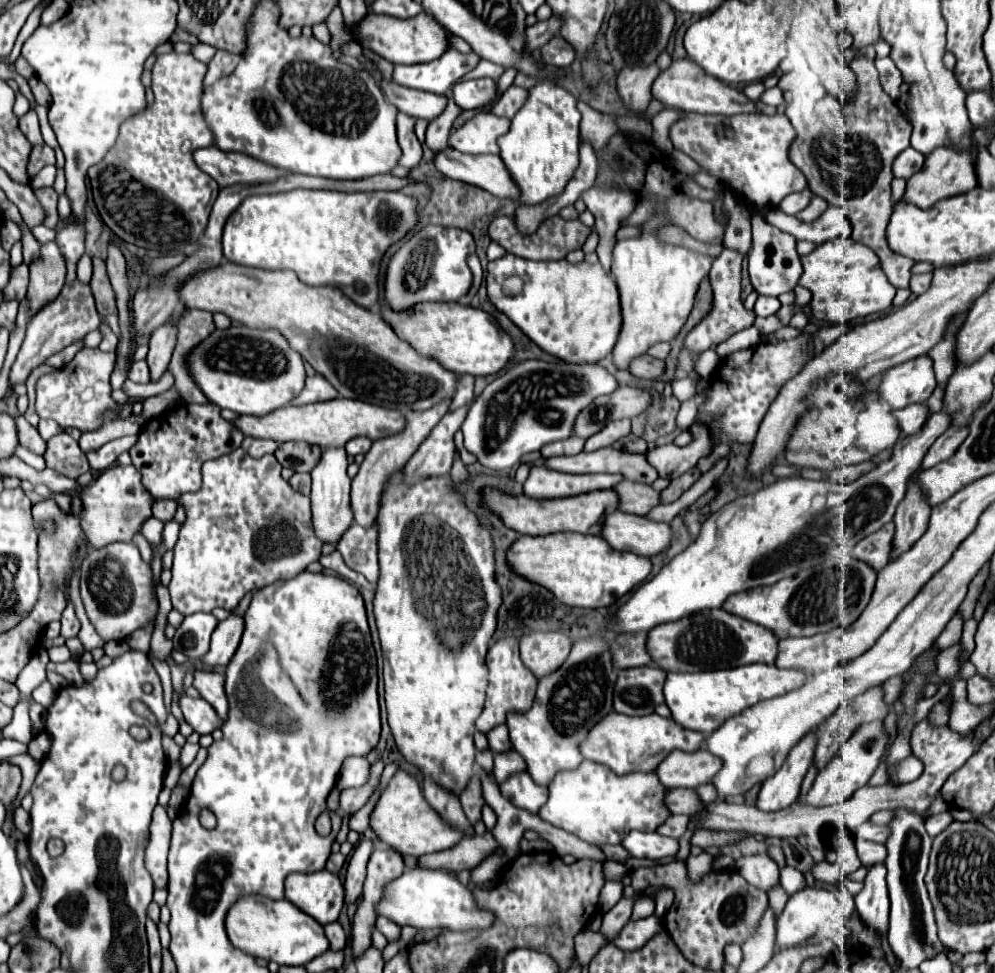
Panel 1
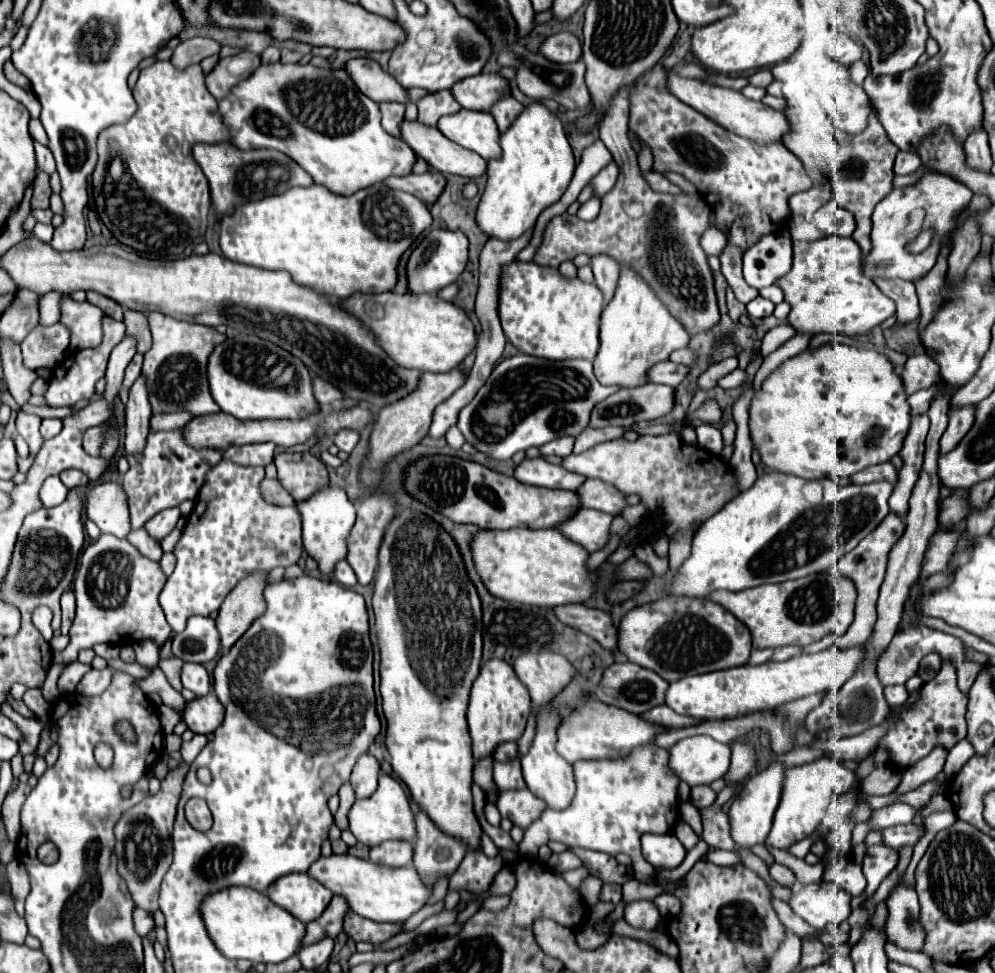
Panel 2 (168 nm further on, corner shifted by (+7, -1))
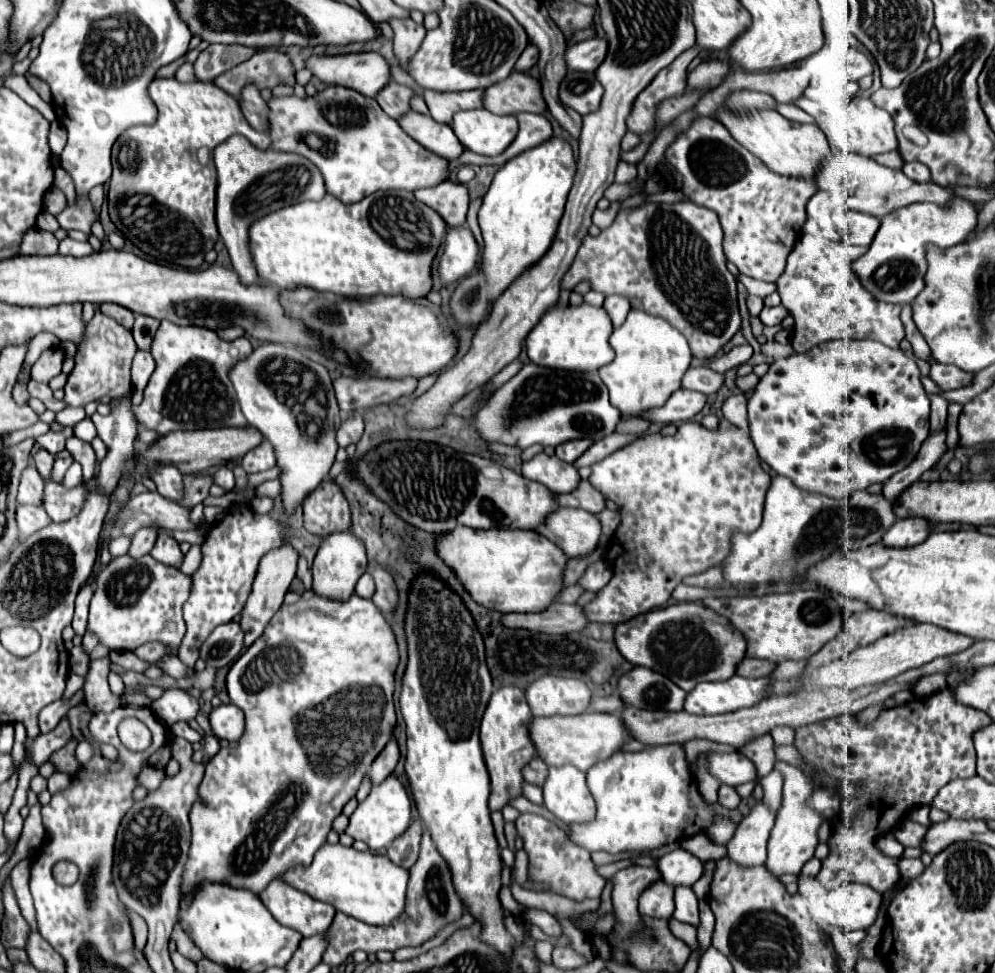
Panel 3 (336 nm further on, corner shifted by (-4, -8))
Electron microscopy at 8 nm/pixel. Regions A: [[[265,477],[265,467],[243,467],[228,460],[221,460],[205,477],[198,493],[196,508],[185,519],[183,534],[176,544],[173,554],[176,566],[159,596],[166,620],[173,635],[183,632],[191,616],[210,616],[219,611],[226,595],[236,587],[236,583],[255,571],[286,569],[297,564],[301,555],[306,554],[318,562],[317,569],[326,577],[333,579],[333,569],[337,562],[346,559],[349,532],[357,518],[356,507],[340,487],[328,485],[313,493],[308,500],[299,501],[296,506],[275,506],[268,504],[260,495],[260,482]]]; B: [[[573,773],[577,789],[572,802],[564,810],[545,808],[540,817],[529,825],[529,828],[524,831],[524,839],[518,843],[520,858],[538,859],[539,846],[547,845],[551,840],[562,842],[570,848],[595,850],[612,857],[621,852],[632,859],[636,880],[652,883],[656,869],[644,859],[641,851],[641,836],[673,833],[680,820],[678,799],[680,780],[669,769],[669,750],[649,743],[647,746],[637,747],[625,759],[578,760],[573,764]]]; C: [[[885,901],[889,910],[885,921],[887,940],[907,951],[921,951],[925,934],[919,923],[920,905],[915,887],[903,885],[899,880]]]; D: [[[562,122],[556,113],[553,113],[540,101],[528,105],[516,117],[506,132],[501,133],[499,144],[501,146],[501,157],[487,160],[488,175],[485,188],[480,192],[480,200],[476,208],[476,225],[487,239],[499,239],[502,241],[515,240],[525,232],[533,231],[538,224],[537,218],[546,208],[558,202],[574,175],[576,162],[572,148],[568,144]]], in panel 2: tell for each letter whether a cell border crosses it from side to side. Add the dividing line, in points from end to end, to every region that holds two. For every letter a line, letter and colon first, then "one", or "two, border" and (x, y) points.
A: two, border (296, 506), (300, 514), (304, 553)
B: one
C: one
D: one

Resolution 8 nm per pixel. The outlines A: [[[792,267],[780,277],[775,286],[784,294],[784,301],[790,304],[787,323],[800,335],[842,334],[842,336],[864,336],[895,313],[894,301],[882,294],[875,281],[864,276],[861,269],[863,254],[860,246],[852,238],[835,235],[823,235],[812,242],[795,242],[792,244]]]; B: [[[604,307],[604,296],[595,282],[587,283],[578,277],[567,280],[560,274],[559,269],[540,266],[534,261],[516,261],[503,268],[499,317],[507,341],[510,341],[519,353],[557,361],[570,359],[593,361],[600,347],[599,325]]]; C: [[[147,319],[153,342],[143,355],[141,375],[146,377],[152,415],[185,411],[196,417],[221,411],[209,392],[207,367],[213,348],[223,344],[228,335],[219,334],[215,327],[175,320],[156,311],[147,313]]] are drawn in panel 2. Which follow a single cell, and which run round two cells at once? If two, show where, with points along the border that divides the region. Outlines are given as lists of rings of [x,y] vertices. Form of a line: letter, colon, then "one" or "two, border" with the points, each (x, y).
A: one
B: one
C: one

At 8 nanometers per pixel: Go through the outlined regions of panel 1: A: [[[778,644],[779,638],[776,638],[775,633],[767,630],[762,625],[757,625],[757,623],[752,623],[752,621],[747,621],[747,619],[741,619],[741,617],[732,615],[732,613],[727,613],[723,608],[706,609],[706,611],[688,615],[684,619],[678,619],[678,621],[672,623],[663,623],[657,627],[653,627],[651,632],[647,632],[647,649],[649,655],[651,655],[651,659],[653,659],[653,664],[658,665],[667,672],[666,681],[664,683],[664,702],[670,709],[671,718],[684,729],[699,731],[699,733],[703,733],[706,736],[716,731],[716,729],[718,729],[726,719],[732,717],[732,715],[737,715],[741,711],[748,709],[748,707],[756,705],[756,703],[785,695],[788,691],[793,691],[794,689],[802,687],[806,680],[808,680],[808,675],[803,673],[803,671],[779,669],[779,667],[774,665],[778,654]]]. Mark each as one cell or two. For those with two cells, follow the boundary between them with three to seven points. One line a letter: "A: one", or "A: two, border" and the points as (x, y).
A: two, border (773, 665), (753, 662), (730, 668), (703, 671), (674, 670), (667, 672)

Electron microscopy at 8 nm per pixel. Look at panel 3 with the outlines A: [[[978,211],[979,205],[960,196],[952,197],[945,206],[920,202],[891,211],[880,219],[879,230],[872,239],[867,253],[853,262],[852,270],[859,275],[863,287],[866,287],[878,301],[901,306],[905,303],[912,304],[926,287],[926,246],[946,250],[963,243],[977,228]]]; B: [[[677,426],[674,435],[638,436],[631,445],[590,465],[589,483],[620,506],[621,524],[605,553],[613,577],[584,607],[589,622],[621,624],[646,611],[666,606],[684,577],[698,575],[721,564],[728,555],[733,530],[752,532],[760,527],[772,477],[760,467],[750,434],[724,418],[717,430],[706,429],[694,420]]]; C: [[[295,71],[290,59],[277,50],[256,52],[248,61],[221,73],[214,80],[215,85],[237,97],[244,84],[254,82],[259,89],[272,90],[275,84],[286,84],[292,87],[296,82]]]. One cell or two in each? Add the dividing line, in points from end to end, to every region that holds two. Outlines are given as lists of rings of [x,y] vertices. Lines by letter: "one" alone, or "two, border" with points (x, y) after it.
A: one
B: one
C: one

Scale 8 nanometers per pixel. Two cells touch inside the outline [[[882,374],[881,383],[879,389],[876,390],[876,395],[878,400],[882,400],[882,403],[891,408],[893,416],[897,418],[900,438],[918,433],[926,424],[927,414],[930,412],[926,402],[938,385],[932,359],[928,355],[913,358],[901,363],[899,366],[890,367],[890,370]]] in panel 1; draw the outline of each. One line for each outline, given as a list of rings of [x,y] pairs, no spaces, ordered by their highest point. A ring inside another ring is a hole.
[[[928,355],[890,367],[882,374],[876,395],[892,411],[917,403],[926,404],[938,385],[934,363]]]
[[[914,404],[893,411],[893,416],[897,418],[898,427],[900,429],[900,438],[908,437],[918,433],[926,424],[927,414],[930,412],[926,404]]]

